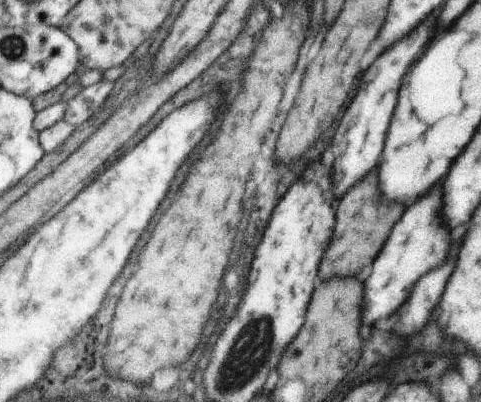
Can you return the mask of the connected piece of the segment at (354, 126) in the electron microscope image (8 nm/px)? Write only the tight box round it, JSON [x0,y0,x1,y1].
[333,18,436,198]

